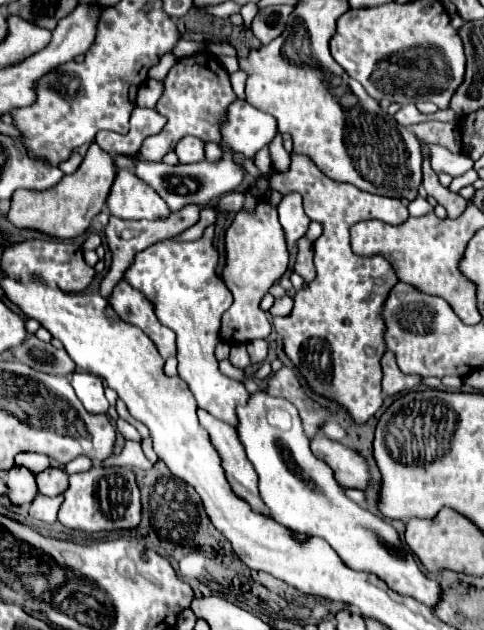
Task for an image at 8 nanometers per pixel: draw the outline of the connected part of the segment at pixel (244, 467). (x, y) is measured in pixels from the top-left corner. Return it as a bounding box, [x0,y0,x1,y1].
[197,409,269,515]

